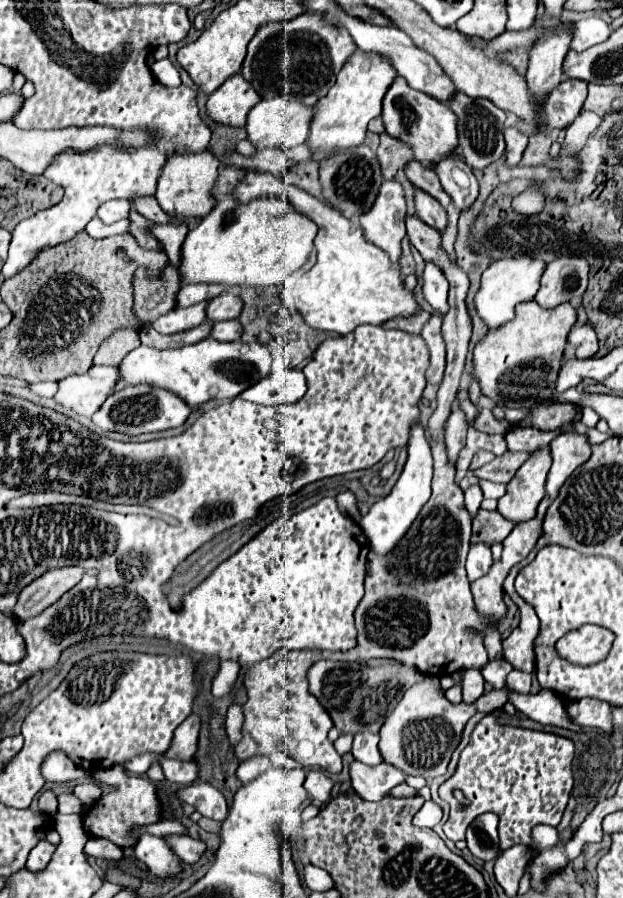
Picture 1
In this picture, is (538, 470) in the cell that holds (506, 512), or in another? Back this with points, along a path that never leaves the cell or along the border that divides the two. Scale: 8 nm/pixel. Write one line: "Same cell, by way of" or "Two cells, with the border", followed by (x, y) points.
Same cell, by way of (509, 509)

